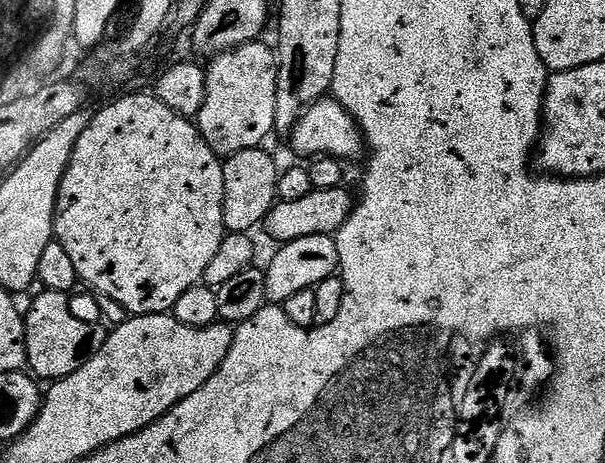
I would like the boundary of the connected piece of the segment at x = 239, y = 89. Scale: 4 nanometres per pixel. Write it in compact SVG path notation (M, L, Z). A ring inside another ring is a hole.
M265 40L250 41L247 45L238 45L226 53L219 53L205 66L206 102L199 111L196 124L202 138L212 152L225 159L245 149L257 149L266 136L273 134L276 119L276 91L278 90L279 63L273 48L265 45Z

